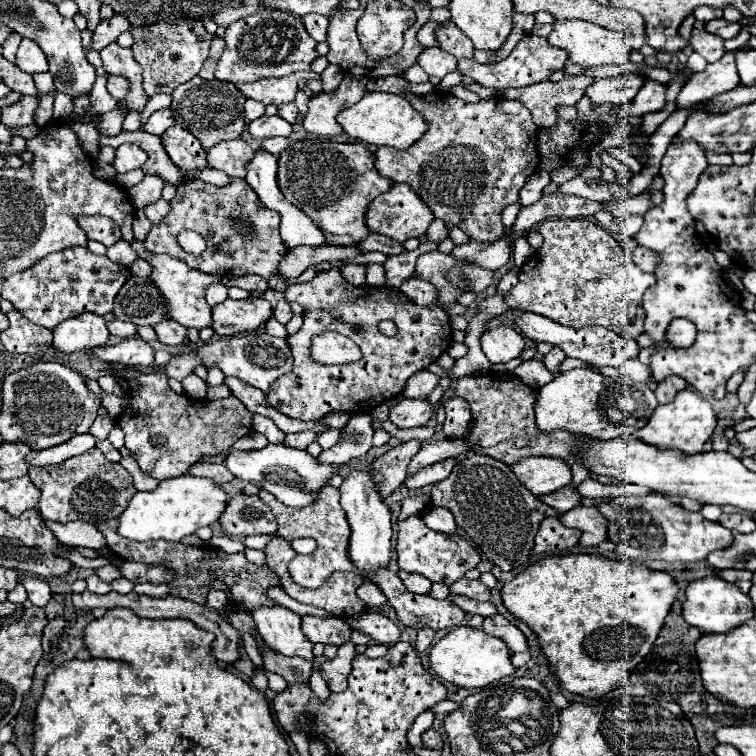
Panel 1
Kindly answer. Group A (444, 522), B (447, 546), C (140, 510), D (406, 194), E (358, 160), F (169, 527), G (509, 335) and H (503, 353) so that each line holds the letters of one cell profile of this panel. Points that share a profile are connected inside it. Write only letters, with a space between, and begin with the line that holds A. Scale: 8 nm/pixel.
A
B
C F
D
E
G H

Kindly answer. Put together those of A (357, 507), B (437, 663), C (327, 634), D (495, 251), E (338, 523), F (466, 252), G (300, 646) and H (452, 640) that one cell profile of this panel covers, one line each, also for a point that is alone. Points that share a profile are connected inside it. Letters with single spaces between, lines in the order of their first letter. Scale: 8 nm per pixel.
A
B H
C
D F
E
G

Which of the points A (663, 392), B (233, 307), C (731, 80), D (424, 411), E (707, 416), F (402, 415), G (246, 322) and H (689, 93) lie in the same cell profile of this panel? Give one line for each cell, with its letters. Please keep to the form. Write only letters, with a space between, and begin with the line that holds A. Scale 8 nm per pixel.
A
B G
C H
D F
E

